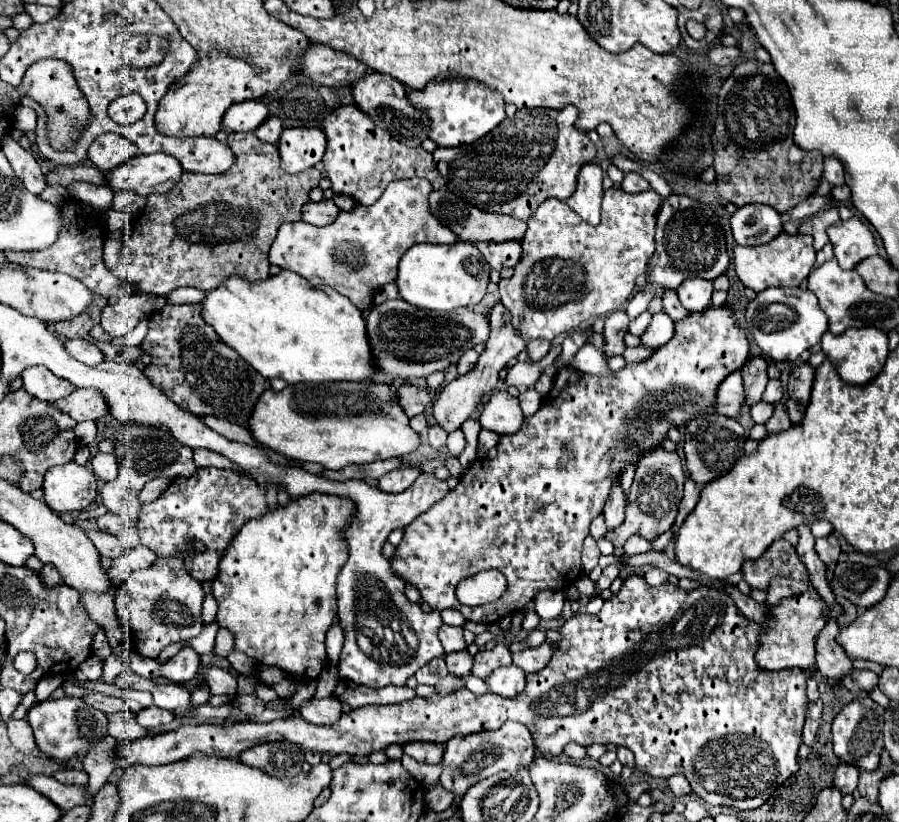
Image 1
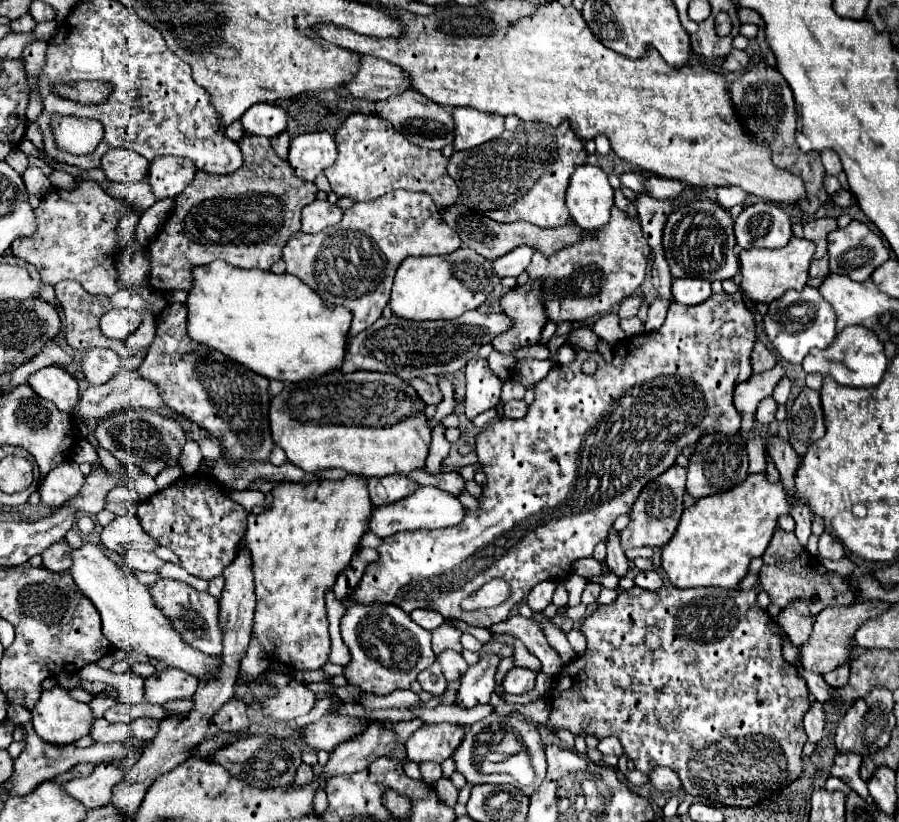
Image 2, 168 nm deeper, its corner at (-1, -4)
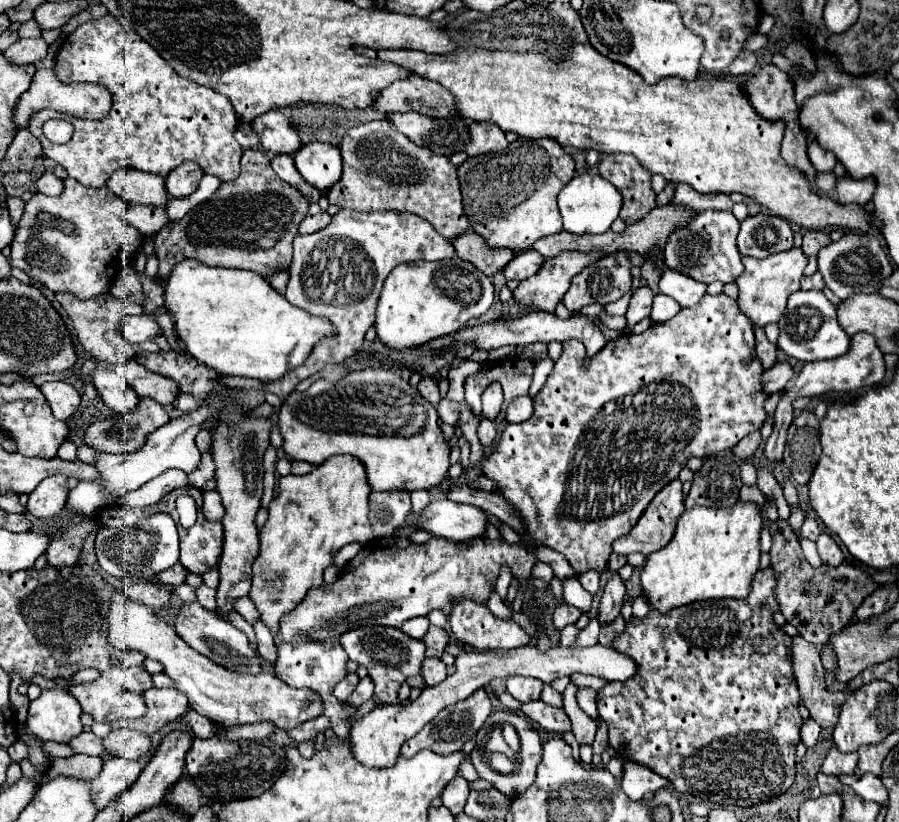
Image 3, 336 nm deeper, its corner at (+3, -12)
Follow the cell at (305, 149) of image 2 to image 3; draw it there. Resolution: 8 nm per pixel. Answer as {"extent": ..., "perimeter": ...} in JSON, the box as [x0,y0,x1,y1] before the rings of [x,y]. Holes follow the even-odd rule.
{"extent":[294,142,342,192],"perimeter":[[[328,142],[304,144],[294,152],[294,164],[300,176],[322,192],[336,184],[342,174],[340,150]]]}

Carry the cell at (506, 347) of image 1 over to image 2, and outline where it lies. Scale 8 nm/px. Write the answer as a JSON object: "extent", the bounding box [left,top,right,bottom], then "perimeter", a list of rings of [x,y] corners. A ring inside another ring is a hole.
{"extent":[492,278,548,354],"perimeter":[[[530,278],[524,286],[516,286],[500,298],[500,306],[514,320],[514,326],[506,334],[494,338],[492,346],[498,352],[508,354],[538,342],[540,332],[548,320],[546,308],[542,306],[544,288],[538,282],[538,278]]]}

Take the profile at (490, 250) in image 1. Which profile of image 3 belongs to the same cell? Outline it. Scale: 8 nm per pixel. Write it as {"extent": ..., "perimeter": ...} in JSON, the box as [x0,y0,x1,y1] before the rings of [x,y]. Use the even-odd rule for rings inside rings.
{"extent":[504,250,542,280],"perimeter":[[[526,250],[516,254],[504,268],[504,276],[506,280],[526,280],[530,276],[534,276],[534,272],[538,272],[538,268],[542,266],[542,256],[536,250]]]}

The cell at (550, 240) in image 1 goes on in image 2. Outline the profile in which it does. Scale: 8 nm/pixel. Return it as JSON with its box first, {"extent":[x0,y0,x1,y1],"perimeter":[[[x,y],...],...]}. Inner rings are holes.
{"extent":[528,206,650,324],"perimeter":[[[616,206],[612,208],[612,218],[606,224],[606,228],[598,230],[598,236],[594,240],[582,240],[582,244],[572,244],[570,248],[562,248],[556,256],[550,256],[546,260],[544,272],[542,272],[542,254],[536,252],[532,258],[532,264],[528,266],[530,278],[542,278],[544,280],[544,304],[548,310],[548,320],[560,324],[564,320],[572,322],[584,322],[586,318],[594,314],[606,314],[614,310],[624,298],[632,296],[634,290],[642,284],[646,266],[650,260],[650,248],[646,248],[646,238],[642,236],[638,218],[628,218],[622,210]]]}

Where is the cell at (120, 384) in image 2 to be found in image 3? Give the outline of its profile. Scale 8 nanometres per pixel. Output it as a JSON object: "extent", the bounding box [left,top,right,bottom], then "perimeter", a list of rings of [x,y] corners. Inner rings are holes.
{"extent":[126,360,178,406],"perimeter":[[[130,360],[126,364],[126,382],[134,388],[134,392],[140,400],[152,398],[152,400],[158,400],[158,404],[162,404],[162,406],[172,404],[178,394],[178,388],[172,380],[142,368],[140,364],[136,364],[136,360]]]}

